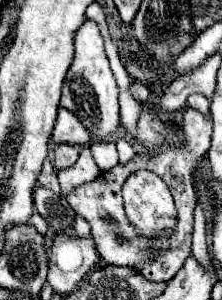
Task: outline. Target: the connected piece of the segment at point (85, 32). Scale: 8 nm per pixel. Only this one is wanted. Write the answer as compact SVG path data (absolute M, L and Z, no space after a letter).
M84 21L84 25L76 33L76 57L64 79L60 105L72 111L84 123L84 127L90 131L90 137L94 141L104 141L112 137L120 127L118 85L108 65L108 57L104 53L100 29L94 21Z

